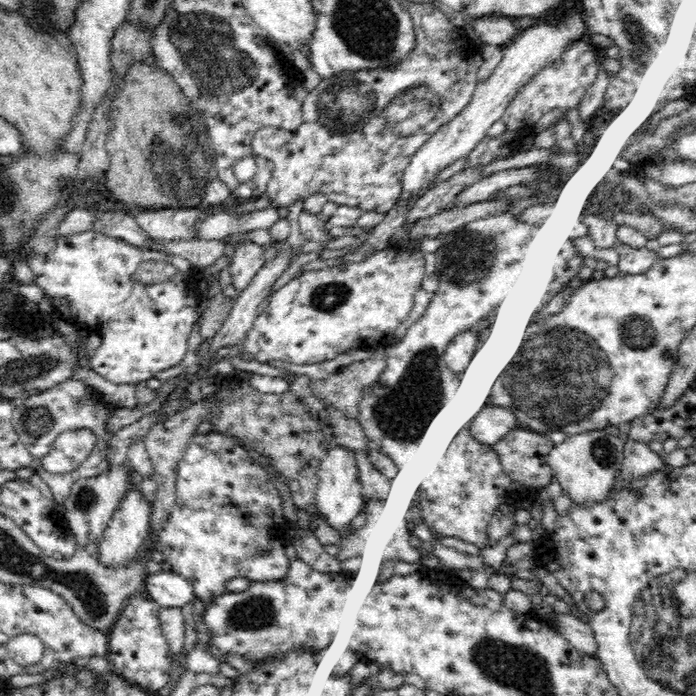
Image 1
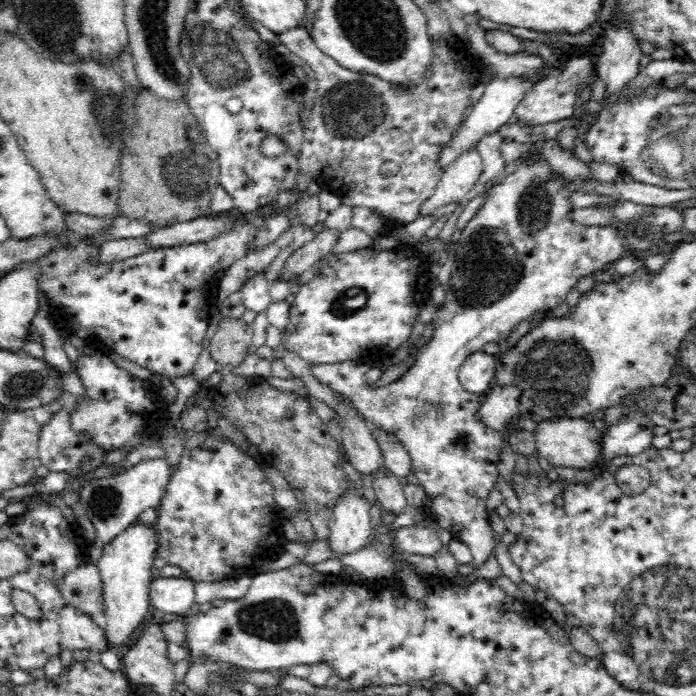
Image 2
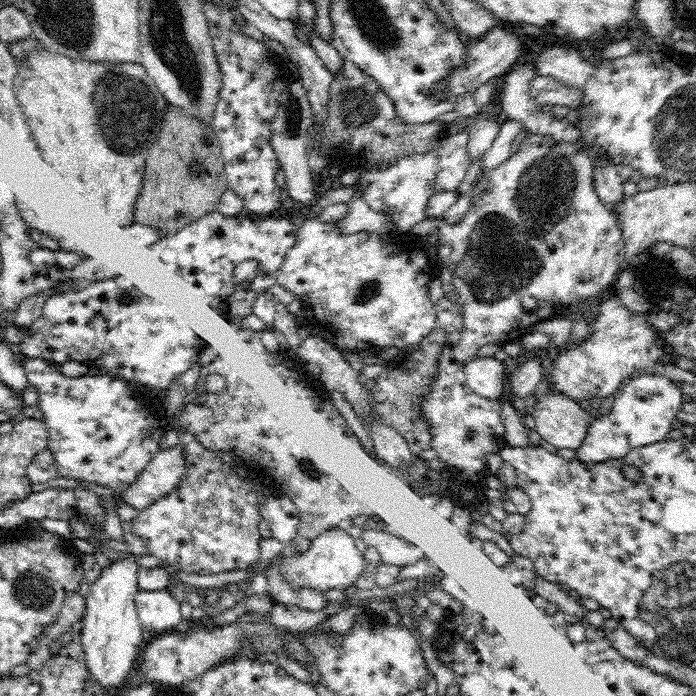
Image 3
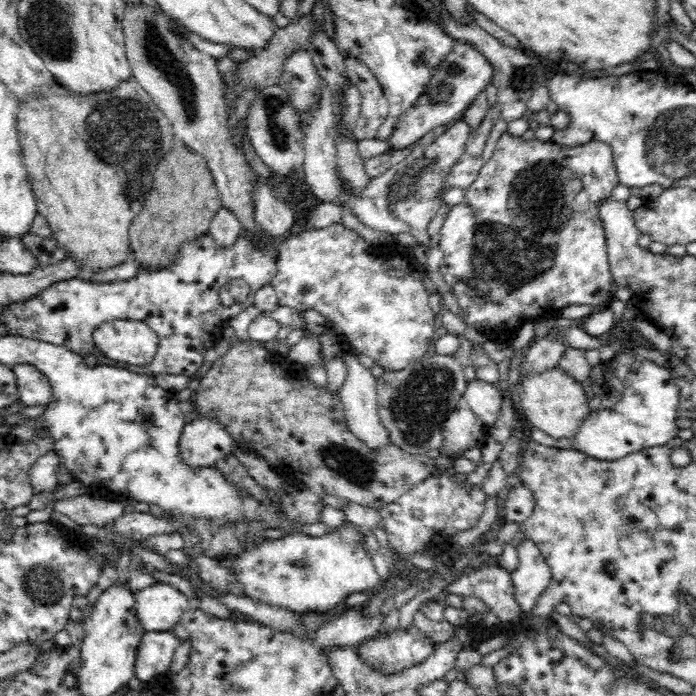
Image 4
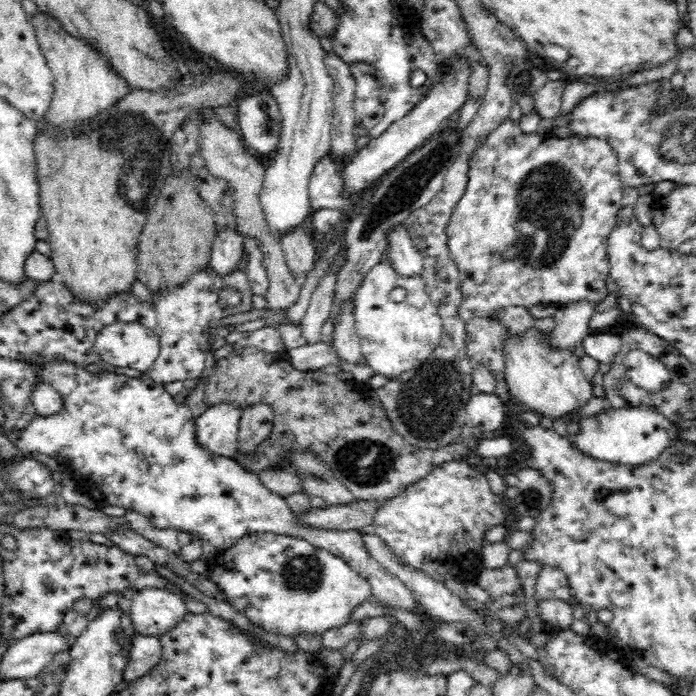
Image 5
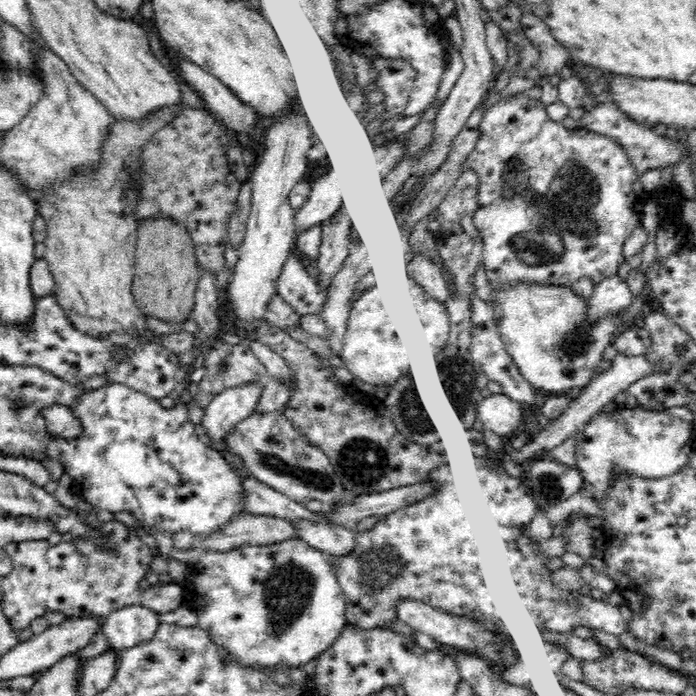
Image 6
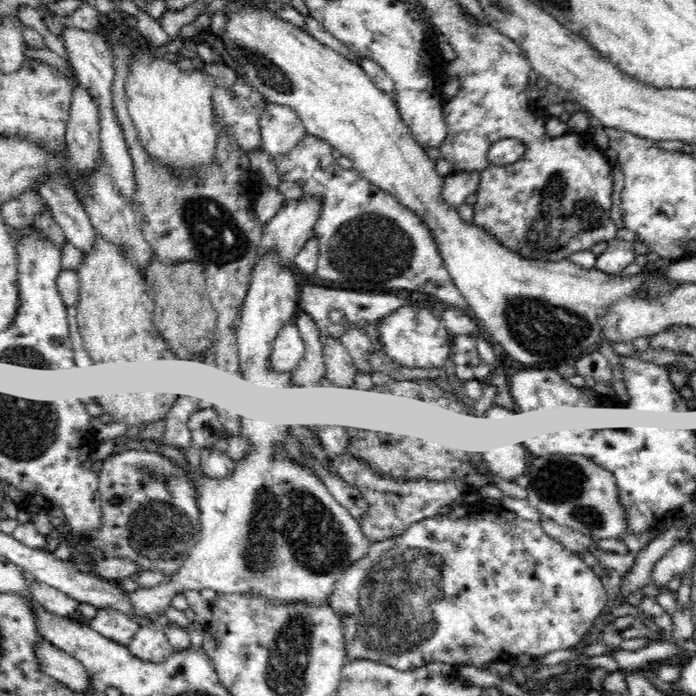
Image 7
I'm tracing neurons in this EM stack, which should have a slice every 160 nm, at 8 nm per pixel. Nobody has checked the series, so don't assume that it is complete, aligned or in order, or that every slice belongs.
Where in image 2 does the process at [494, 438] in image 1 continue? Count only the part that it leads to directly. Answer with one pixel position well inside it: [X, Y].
[500, 404]

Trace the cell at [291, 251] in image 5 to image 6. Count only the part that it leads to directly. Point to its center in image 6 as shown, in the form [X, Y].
[295, 286]

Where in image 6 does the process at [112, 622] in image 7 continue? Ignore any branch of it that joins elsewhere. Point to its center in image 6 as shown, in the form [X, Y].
[71, 577]

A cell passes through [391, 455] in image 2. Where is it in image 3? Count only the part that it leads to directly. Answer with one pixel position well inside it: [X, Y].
[396, 395]

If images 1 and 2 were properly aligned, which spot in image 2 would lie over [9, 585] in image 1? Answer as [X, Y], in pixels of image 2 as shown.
[19, 590]

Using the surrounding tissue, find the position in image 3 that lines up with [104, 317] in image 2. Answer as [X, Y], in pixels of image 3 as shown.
[91, 331]

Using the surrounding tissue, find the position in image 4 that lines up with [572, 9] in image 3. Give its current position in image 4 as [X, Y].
[558, 24]

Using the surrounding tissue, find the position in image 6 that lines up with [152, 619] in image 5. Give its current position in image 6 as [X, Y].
[129, 629]

